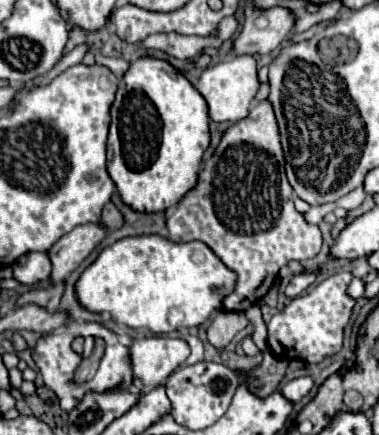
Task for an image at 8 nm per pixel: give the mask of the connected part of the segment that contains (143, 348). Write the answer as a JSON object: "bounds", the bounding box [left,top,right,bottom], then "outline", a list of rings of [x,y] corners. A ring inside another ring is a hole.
{"bounds":[130,337,190,391],"outline":[[[146,337],[136,339],[130,345],[130,357],[134,367],[134,383],[146,391],[158,387],[176,367],[180,367],[190,355],[190,347],[184,339],[172,337]]]}

